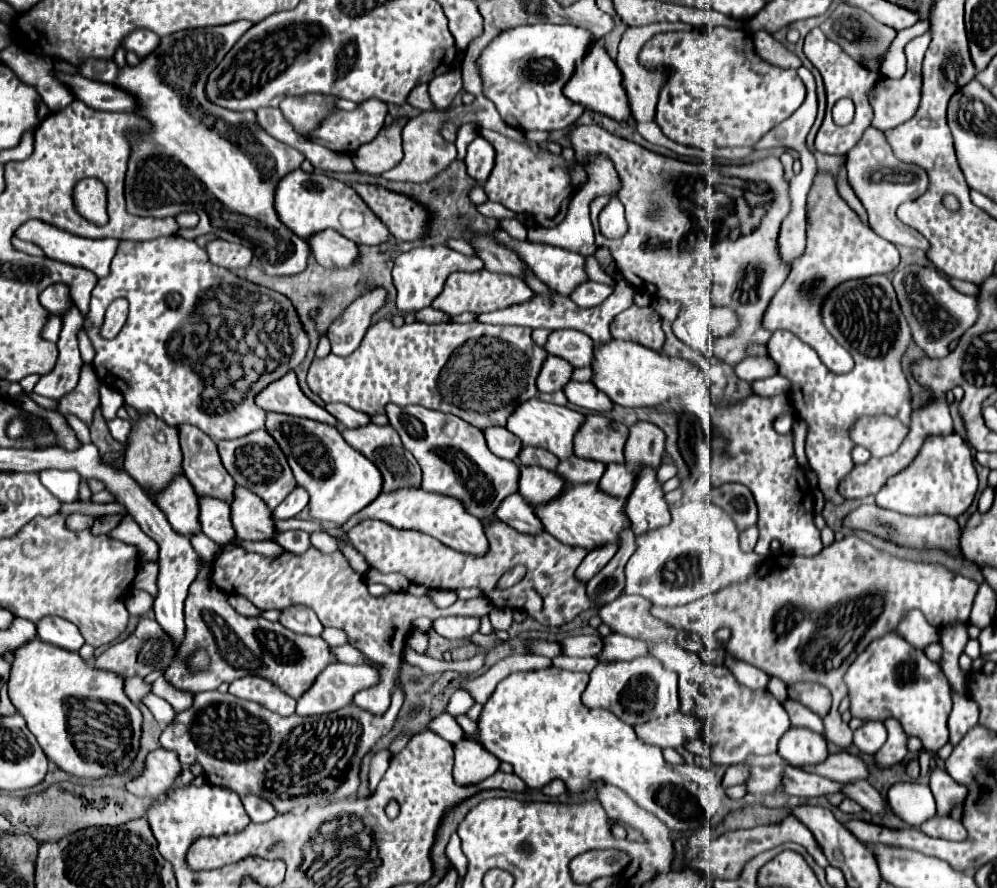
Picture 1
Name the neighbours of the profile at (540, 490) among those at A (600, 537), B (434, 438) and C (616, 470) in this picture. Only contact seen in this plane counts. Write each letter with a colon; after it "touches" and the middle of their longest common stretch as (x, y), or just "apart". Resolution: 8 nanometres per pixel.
A: touches (552, 498)
B: touches (517, 477)
C: apart

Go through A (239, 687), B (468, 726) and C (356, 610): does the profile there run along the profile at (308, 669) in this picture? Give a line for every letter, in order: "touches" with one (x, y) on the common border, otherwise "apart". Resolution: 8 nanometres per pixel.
A: touches (269, 680)
B: apart
C: touches (217, 587)

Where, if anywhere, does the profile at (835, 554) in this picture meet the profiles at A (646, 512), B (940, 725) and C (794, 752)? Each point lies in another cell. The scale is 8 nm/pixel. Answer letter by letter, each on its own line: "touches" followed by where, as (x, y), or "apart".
A: apart
B: touches (857, 656)
C: touches (826, 740)

